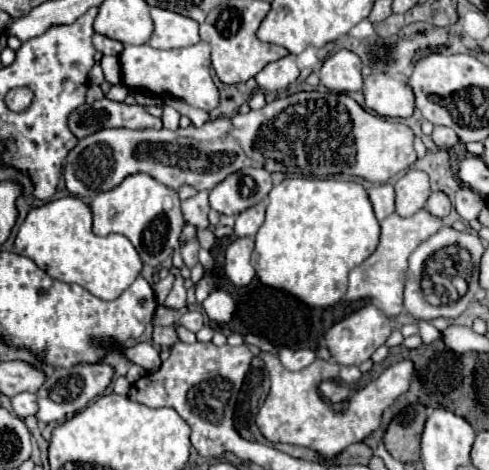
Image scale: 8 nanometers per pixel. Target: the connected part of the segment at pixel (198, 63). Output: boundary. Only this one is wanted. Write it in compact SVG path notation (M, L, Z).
M204 41L186 49L170 49L170 51L152 49L150 45L128 45L118 59L122 65L122 83L126 87L134 87L138 91L146 91L156 97L168 93L204 111L218 107L220 93L210 77L210 45Z

